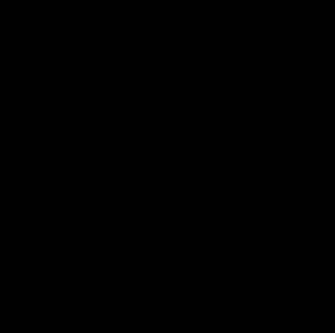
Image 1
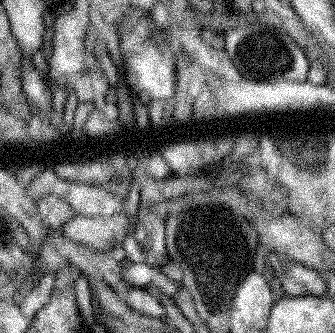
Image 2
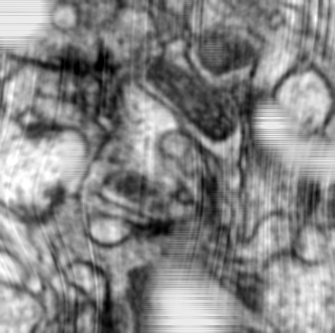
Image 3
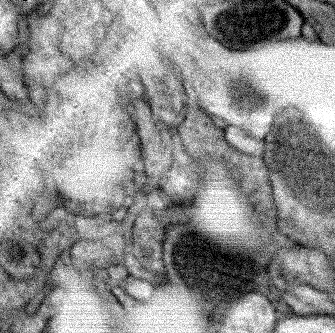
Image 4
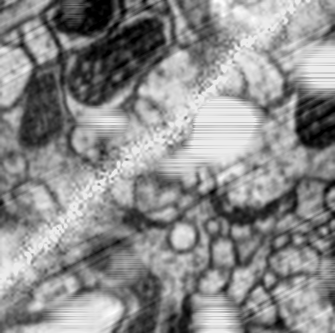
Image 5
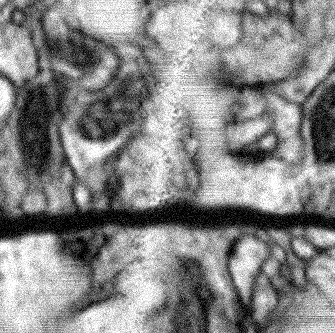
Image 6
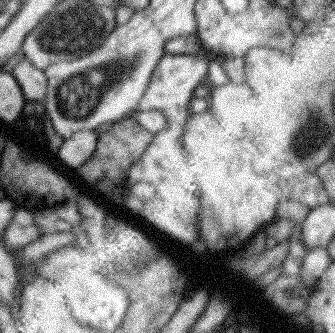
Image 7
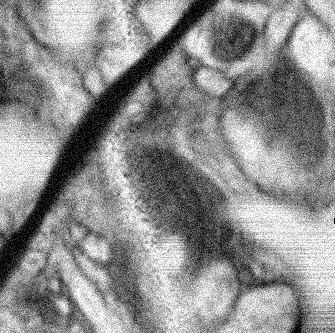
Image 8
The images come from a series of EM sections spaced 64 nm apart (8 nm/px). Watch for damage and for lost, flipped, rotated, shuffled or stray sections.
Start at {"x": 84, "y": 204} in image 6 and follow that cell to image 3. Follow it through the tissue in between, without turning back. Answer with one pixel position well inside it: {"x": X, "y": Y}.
{"x": 234, "y": 181}

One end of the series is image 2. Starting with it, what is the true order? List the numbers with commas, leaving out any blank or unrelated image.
2, 4, 8, 7, 5, 3, 6

